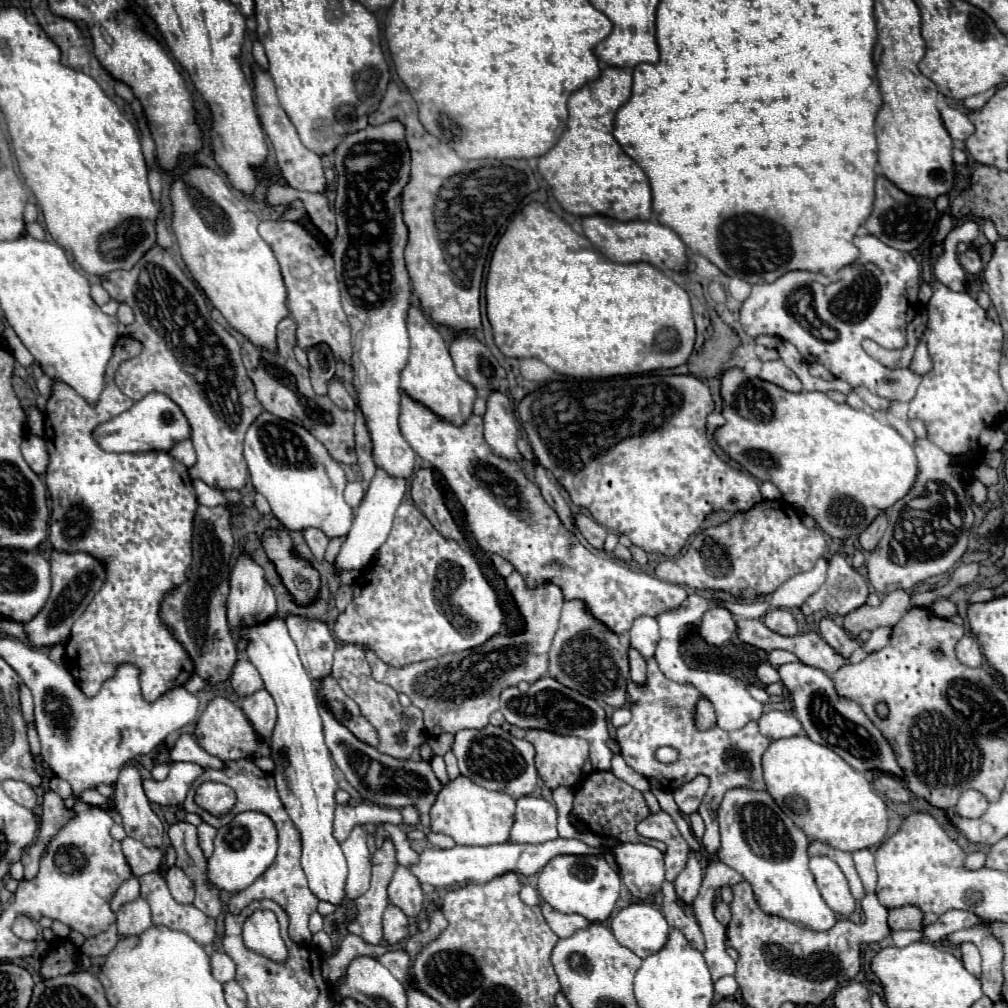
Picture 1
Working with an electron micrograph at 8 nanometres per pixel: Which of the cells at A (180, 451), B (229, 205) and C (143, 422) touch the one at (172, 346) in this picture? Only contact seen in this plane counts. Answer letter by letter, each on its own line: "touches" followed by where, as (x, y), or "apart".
A: touches (195, 452)
B: touches (206, 298)
C: touches (173, 402)

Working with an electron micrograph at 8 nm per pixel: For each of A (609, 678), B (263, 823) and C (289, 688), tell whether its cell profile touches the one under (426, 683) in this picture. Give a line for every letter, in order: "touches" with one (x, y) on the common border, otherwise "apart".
A: touches (553, 637)
B: apart
C: apart

